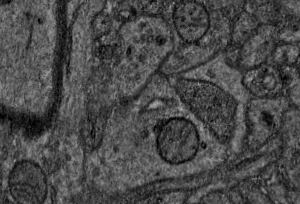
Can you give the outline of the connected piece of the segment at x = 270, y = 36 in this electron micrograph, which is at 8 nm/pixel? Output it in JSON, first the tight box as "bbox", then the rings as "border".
{"bbox":[238,24,279,71],"border":[[[262,24],[240,48],[238,67],[247,71],[269,62],[278,40],[279,26]]]}

